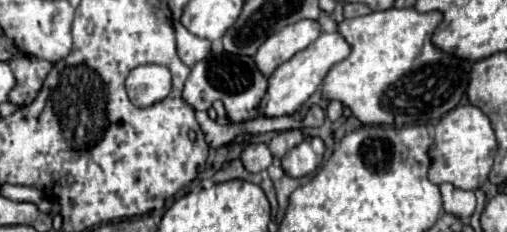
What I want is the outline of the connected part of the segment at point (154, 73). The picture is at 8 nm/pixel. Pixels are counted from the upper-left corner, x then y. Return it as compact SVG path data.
M157 64L137 66L127 76L127 96L139 108L147 108L161 102L169 92L171 72L165 66Z

